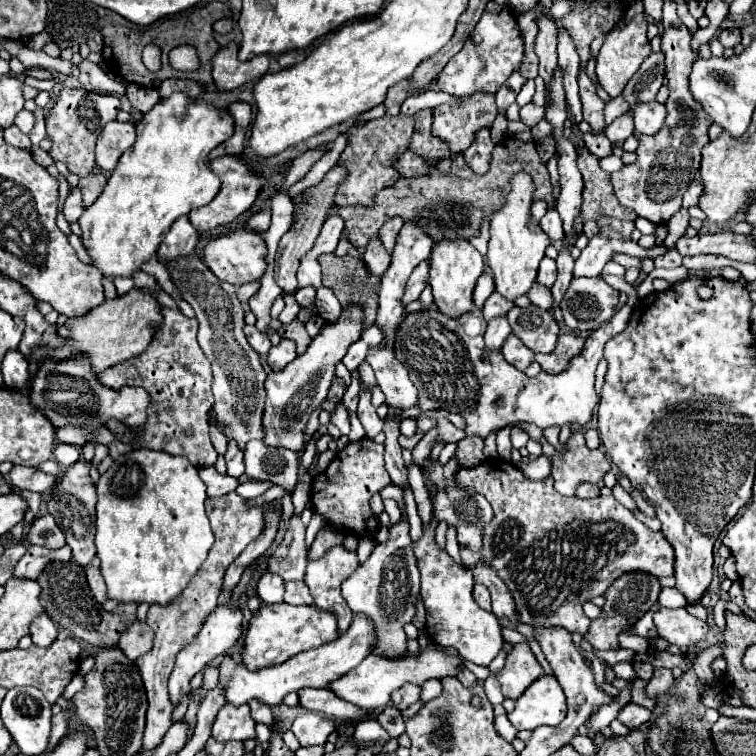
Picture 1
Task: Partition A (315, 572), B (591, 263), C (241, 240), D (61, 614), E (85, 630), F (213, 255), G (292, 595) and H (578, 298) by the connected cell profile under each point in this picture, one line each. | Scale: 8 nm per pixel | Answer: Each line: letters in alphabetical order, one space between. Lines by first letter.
A
B
C F
D E
G
H

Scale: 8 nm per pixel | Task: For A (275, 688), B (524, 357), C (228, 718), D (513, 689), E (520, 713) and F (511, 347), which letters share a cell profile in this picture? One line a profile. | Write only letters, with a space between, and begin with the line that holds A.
A
B F
C
D
E

